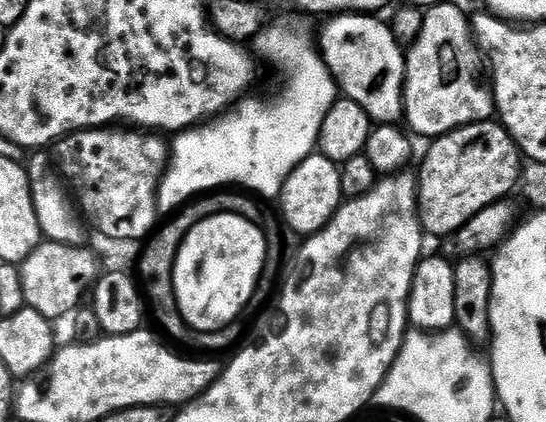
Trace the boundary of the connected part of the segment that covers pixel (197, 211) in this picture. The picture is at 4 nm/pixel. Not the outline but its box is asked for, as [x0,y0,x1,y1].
[138,192,263,356]

